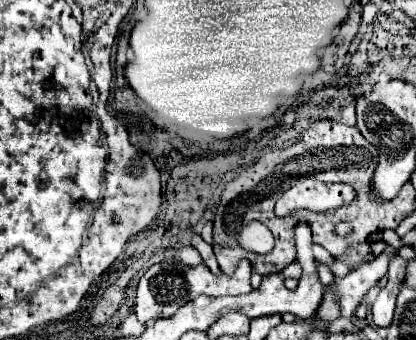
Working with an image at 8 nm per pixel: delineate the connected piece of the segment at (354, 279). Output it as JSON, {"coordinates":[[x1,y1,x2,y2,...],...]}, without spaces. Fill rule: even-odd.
{"coordinates":[[388,245,382,255,374,257,372,261,360,265,352,273,348,273,344,279,336,281,336,295,338,295,338,301,340,301,342,317,350,319,354,315,356,307,366,297,366,293,386,277,388,263,394,255,398,255,398,249]]}

